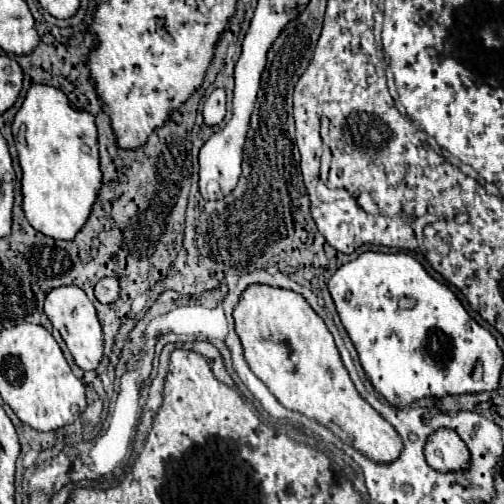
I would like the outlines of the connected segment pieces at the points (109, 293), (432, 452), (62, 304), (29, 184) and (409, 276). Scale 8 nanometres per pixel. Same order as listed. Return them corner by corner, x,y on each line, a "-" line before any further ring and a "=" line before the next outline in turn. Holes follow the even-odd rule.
99,281
95,285
95,297
99,303
113,303
119,297
119,283
117,281
=
439,427
427,437
425,459
437,471
457,471
469,465
469,449
453,429
=
63,285
63,287
51,289
45,297
45,315
49,317
53,327
59,329
75,363
85,371
93,371
103,357
103,333
101,333
101,325
99,325
95,307
87,299
85,291
75,285
=
31,85
11,129
23,169
23,213
29,225
53,239
73,239
85,225
101,187
93,117
87,111
73,109
63,91
51,85
=
365,251
335,271
329,291
367,379
389,403
403,407
429,395
497,389
503,353
495,337
479,327
455,293
435,281
411,255
-
401,299
413,299
415,305
403,307
-
477,363
483,365
481,381
471,377

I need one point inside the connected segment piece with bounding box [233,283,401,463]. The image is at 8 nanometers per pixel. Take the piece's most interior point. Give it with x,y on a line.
285,343

